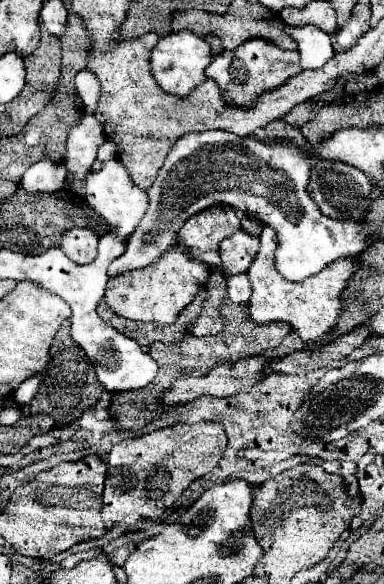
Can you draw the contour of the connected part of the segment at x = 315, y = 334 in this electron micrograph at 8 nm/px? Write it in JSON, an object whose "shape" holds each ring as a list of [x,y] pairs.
{"shape":[[[263,227],[261,231],[261,247],[251,263],[247,275],[253,287],[251,299],[249,299],[249,317],[255,323],[271,323],[271,321],[287,321],[293,325],[293,329],[299,331],[301,339],[311,345],[311,349],[319,349],[323,335],[337,323],[341,305],[339,305],[339,293],[347,285],[347,279],[353,275],[353,271],[359,265],[359,257],[347,257],[339,259],[331,265],[327,265],[317,275],[301,281],[291,283],[285,277],[281,277],[273,267],[273,251],[275,251],[275,231],[271,227]]]}

